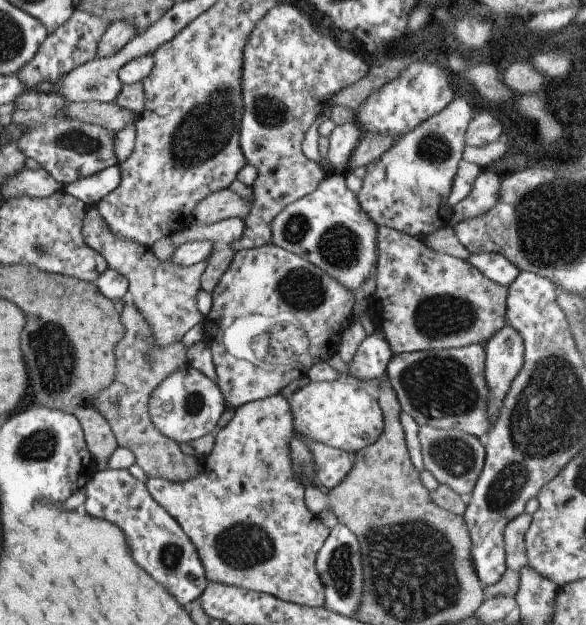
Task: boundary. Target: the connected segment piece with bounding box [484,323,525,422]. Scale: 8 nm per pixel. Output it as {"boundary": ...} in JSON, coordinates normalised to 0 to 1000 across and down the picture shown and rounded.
{"boundary":[[[863,517],[828,550],[828,560],[826,605],[836,624],[834,659],[843,675],[860,645],[863,627],[870,624],[894,582],[894,544],[877,522]]]}

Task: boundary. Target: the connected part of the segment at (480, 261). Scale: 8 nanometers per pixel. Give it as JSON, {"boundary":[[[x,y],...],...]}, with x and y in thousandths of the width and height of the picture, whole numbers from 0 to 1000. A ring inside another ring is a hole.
{"boundary":[[[848,405],[804,406],[799,419],[829,445],[863,461],[870,459],[889,435],[884,426]]]}

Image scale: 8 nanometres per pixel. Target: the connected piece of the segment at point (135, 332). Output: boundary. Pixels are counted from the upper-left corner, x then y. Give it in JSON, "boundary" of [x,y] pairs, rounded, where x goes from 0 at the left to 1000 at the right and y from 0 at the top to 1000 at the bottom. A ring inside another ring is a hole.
{"boundary":[[[215,486],[205,494],[205,502],[213,534],[196,560],[200,598],[189,618],[160,637],[157,651],[171,659],[171,666],[181,669],[203,715],[229,726],[230,742],[246,754],[253,766],[276,765],[300,773],[328,766],[340,758],[341,736],[314,726],[304,707],[263,685],[253,656],[256,634],[276,608],[321,581],[317,554],[311,546],[297,547],[290,554],[266,554],[253,515],[225,486]]]}

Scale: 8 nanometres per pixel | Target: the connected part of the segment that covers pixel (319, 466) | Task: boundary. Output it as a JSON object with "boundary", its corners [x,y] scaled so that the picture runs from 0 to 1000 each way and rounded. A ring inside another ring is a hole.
{"boundary":[[[507,696],[519,714],[529,717],[529,726],[536,730],[536,755],[539,770],[560,782],[570,782],[590,765],[594,752],[601,749],[601,730],[590,722],[555,714],[553,707],[539,707],[519,698]]]}

